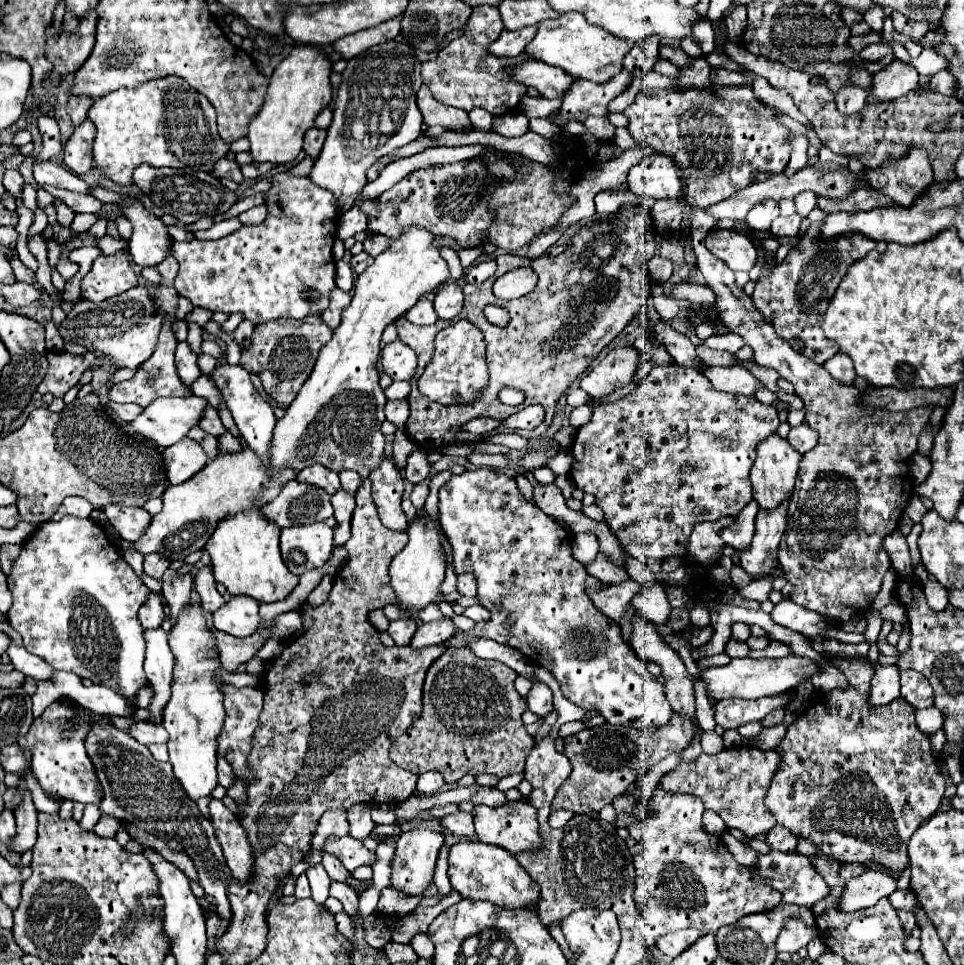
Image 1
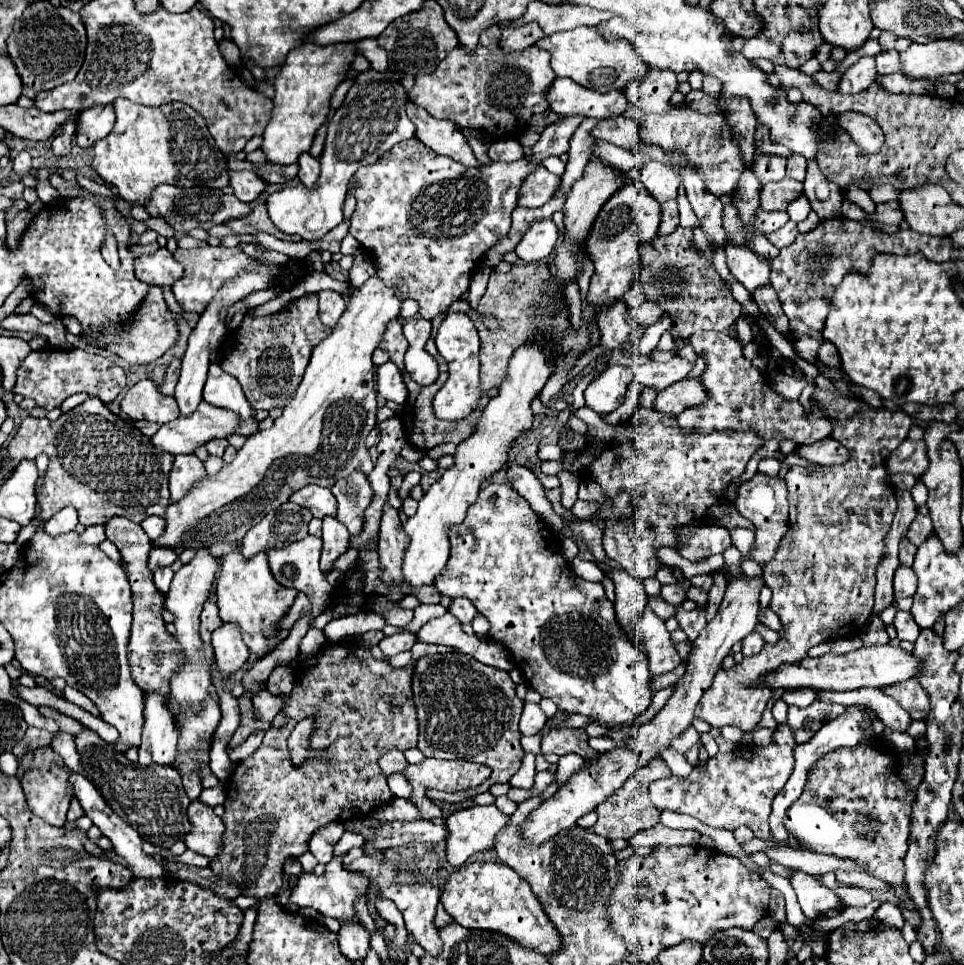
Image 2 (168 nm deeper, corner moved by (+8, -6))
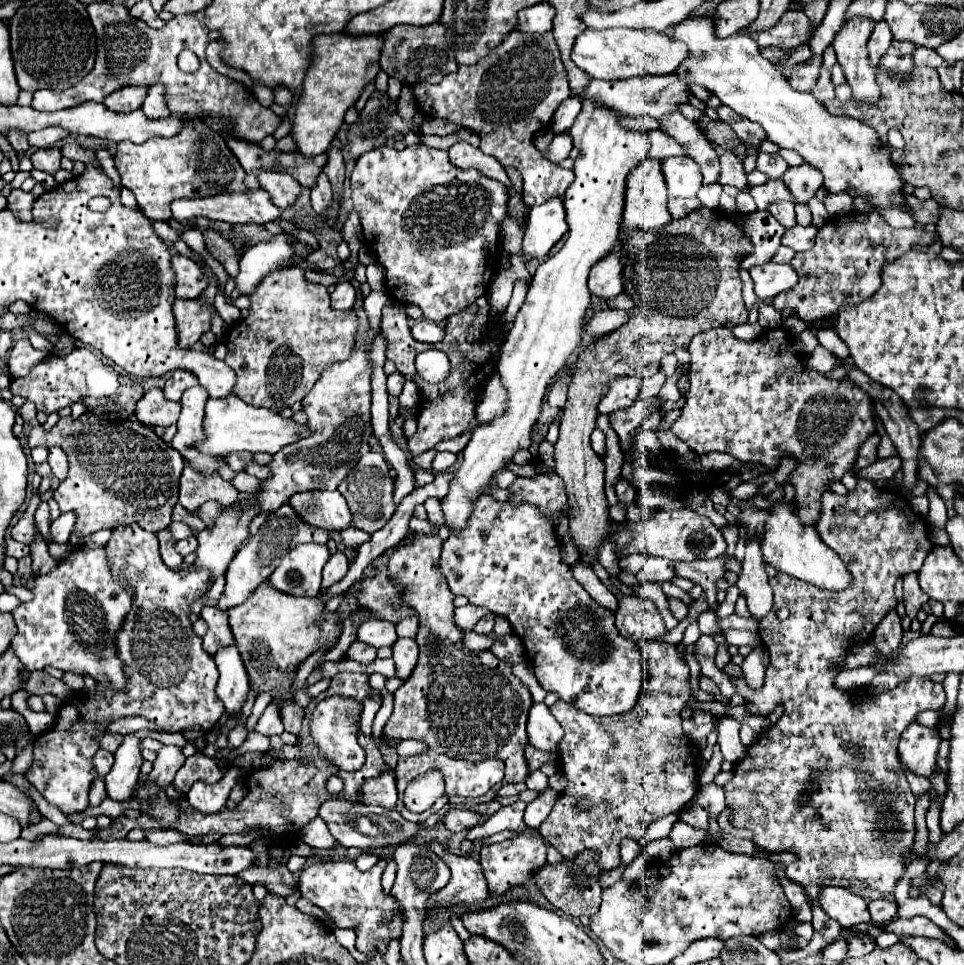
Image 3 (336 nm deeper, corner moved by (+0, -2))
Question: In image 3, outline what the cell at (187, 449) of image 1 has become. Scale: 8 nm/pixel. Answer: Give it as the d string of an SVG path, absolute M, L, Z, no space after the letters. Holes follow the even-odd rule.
M191 466L183 468L181 474L181 490L179 490L179 504L193 512L201 506L201 502L217 500L223 506L233 504L239 498L239 492L225 482L219 474L197 474Z

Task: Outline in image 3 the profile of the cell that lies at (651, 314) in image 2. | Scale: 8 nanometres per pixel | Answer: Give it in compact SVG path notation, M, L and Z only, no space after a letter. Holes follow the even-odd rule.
M601 310L597 312L589 324L587 324L587 332L593 336L601 336L601 334L609 334L613 330L617 330L619 326L623 326L627 320L631 318L631 312L623 312L623 310Z

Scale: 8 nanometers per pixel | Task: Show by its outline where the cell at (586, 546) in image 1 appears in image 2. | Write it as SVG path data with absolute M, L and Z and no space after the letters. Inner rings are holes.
M573 558L571 560L571 568L577 576L581 576L583 580L591 580L591 582L601 582L605 578L605 574L601 572L601 568L595 562L585 562L581 558Z

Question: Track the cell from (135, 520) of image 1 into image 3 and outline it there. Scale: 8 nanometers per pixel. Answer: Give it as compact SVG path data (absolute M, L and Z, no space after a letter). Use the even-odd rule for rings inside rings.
M137 524L117 526L105 544L105 552L113 576L123 580L133 594L133 608L123 622L121 634L117 634L117 654L125 666L127 688L117 692L97 684L91 700L77 694L73 702L61 708L55 726L35 738L33 764L25 772L33 788L67 816L83 812L89 804L89 786L97 776L91 764L93 754L99 750L95 736L107 732L107 724L113 718L145 716L163 730L199 728L209 732L225 712L215 694L217 666L203 650L201 638L193 634L189 622L189 606L207 592L209 572L187 564L179 570L169 570L161 560L157 536Z

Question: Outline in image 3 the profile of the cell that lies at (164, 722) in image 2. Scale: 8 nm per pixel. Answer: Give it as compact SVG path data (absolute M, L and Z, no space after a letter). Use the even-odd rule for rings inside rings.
M173 744L163 746L157 752L157 760L153 762L149 780L155 780L159 786L167 786L175 778L175 772L183 766L183 762L185 762L185 756L179 746L173 746Z

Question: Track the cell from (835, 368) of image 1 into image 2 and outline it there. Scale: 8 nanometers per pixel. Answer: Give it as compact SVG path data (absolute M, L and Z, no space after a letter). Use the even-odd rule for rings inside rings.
M825 342L819 346L819 358L821 362L825 362L825 366L841 366L839 362L839 354L837 354L837 348L831 344L831 342Z

